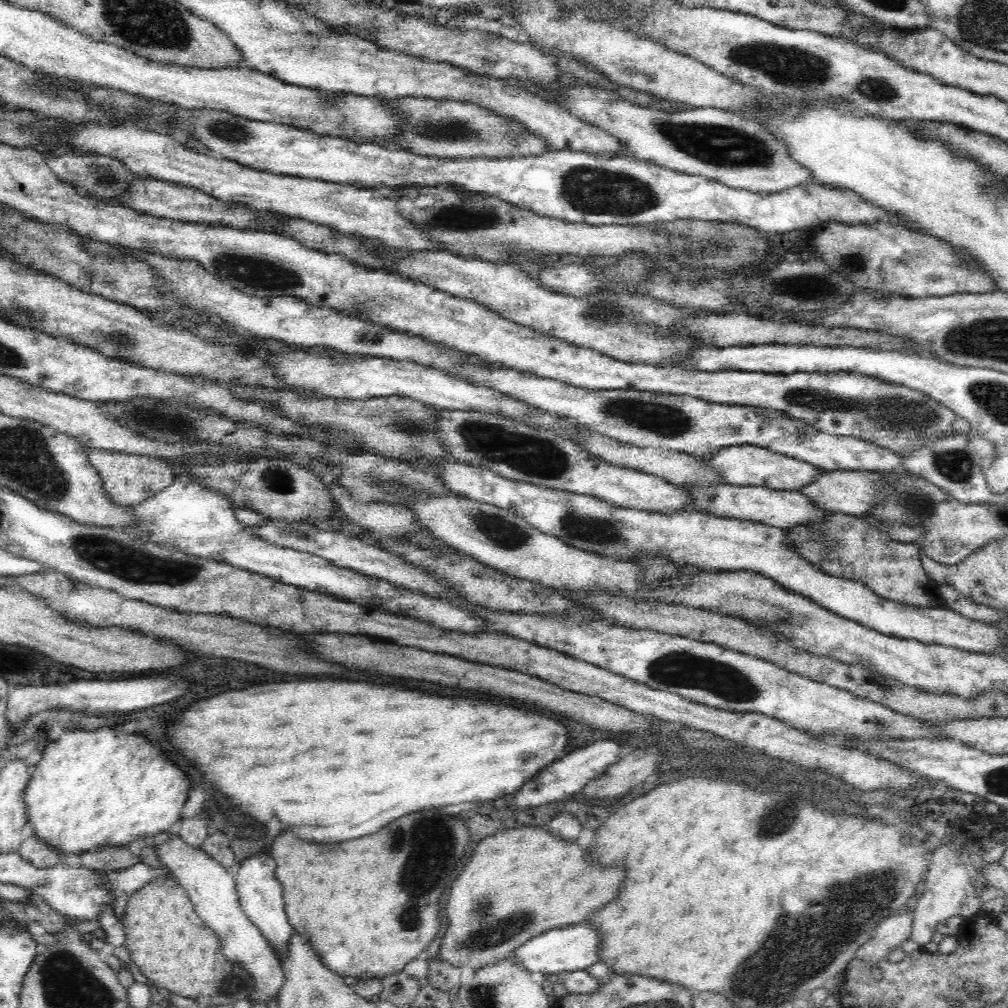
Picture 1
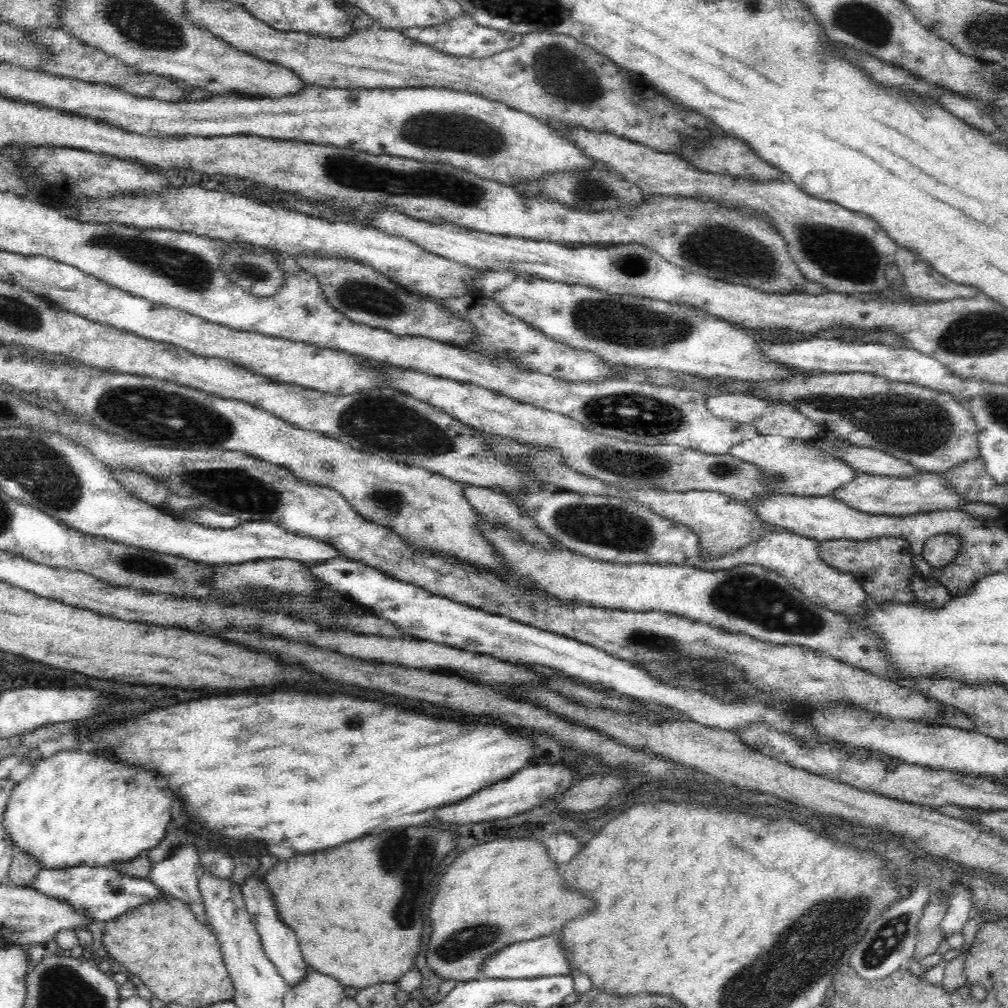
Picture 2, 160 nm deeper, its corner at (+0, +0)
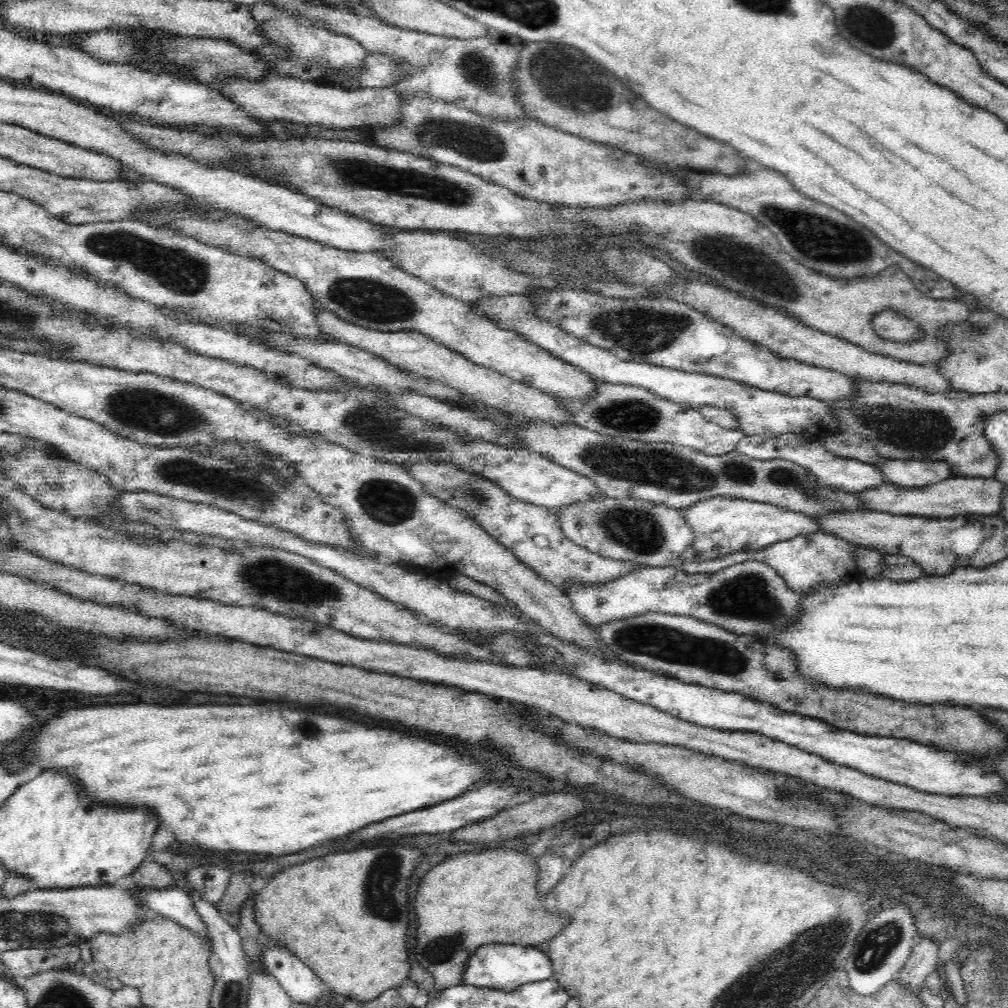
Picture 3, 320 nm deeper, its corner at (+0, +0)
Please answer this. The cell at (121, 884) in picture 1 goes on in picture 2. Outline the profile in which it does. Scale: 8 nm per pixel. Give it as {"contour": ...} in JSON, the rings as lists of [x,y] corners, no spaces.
{"contour":[[[182,846],[172,857],[154,864],[148,879],[159,890],[164,890],[165,894],[190,906],[194,917],[215,934],[214,927],[210,926],[202,905],[201,892],[199,892],[200,874],[202,866],[196,848]]]}

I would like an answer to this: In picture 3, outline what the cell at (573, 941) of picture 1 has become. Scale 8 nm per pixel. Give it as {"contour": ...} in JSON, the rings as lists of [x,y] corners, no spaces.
{"contour":[[[486,944],[480,946],[466,962],[462,972],[460,984],[478,987],[480,989],[494,989],[511,993],[520,985],[538,982],[552,977],[553,970],[550,959],[538,946],[518,946],[504,944]]]}

